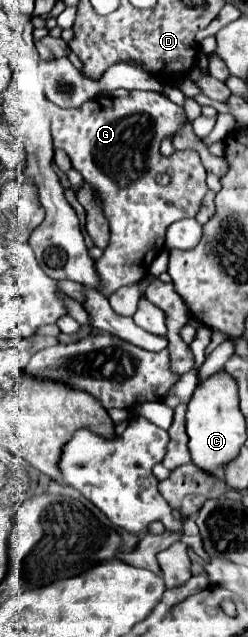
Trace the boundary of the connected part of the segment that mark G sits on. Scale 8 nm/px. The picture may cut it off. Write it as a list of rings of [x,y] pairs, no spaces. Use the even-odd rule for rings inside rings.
[[[133,90],[127,96],[113,100],[89,100],[81,108],[57,108],[51,106],[51,130],[55,148],[67,152],[75,170],[79,170],[95,190],[95,198],[99,200],[103,214],[111,226],[109,246],[103,250],[103,256],[95,260],[97,276],[105,282],[105,296],[109,298],[115,290],[137,284],[145,278],[153,258],[163,250],[165,230],[169,224],[181,218],[195,218],[201,200],[207,192],[205,184],[205,168],[201,164],[201,156],[195,150],[177,150],[169,158],[159,154],[161,140],[177,134],[189,120],[185,116],[183,106],[171,102],[161,92],[145,92]],[[157,174],[169,174],[169,184],[161,186],[155,182]]]

